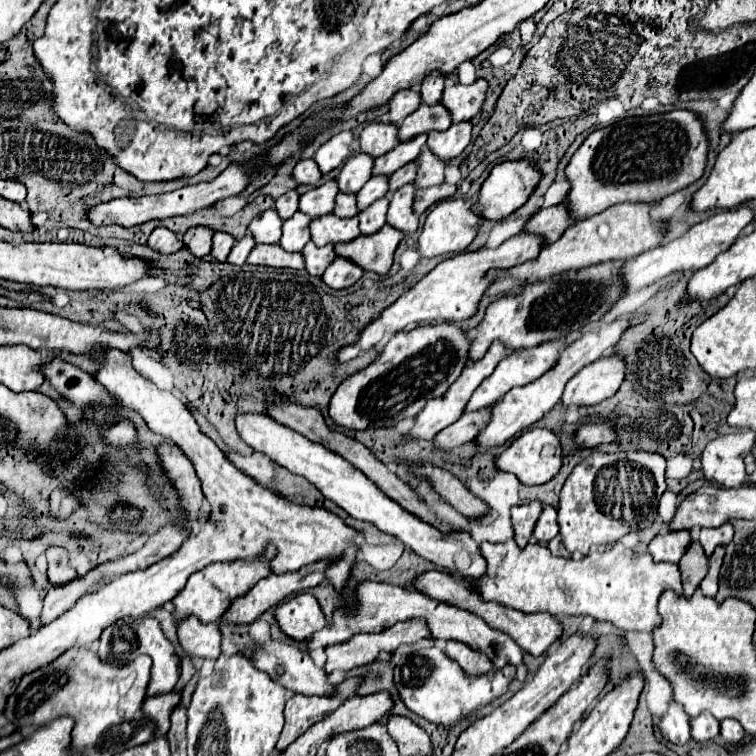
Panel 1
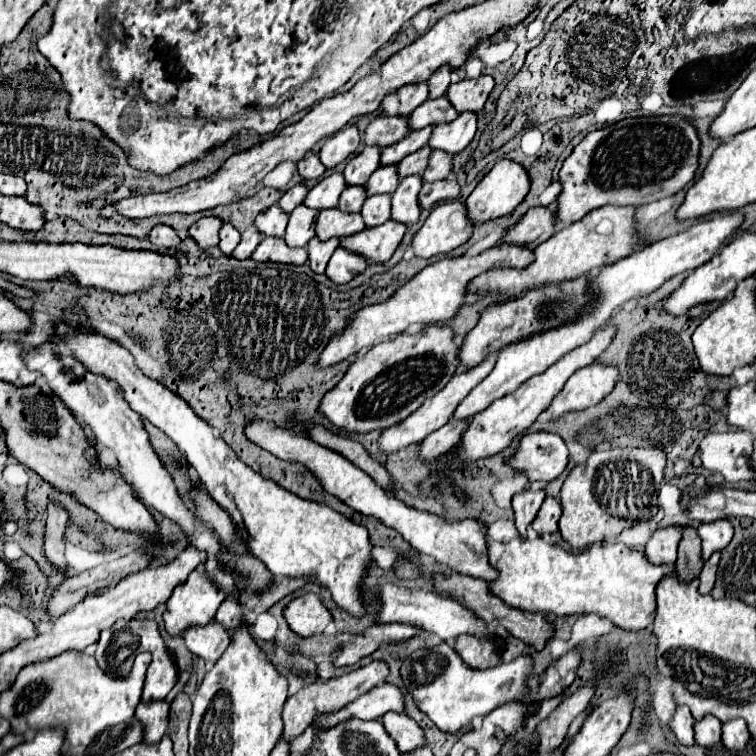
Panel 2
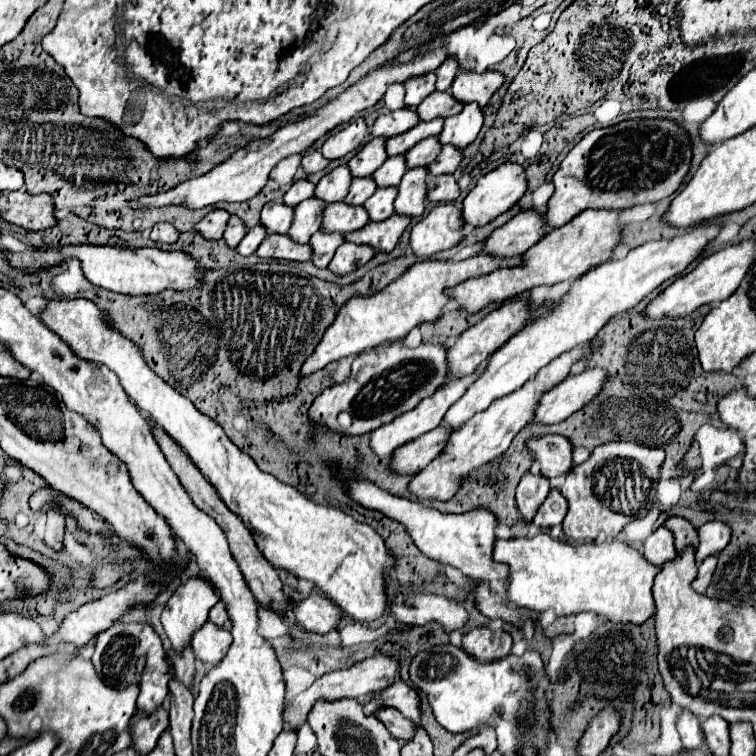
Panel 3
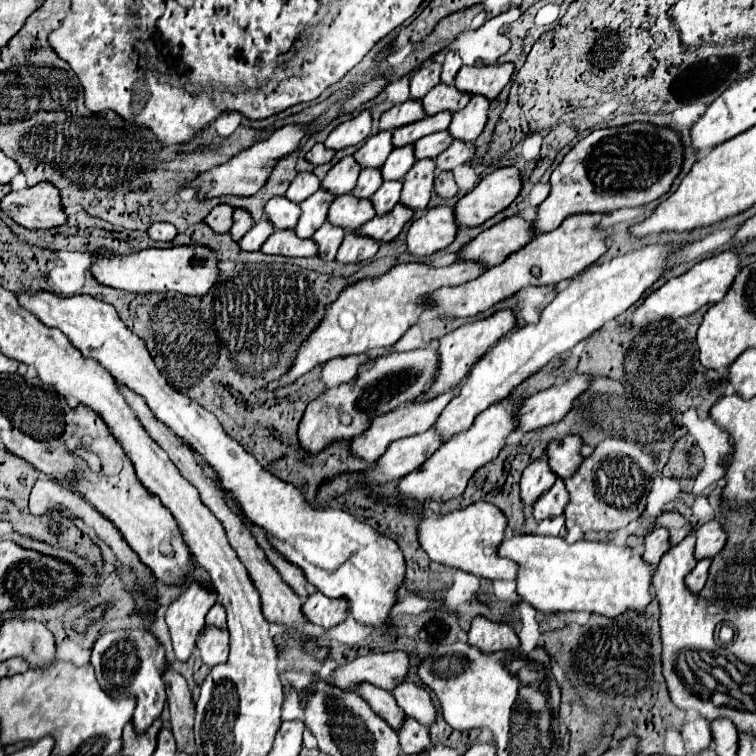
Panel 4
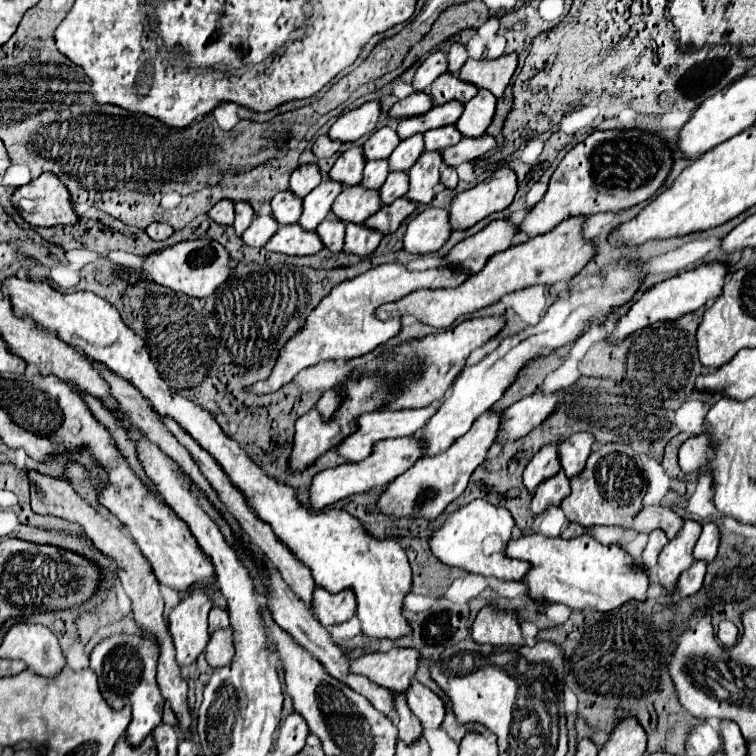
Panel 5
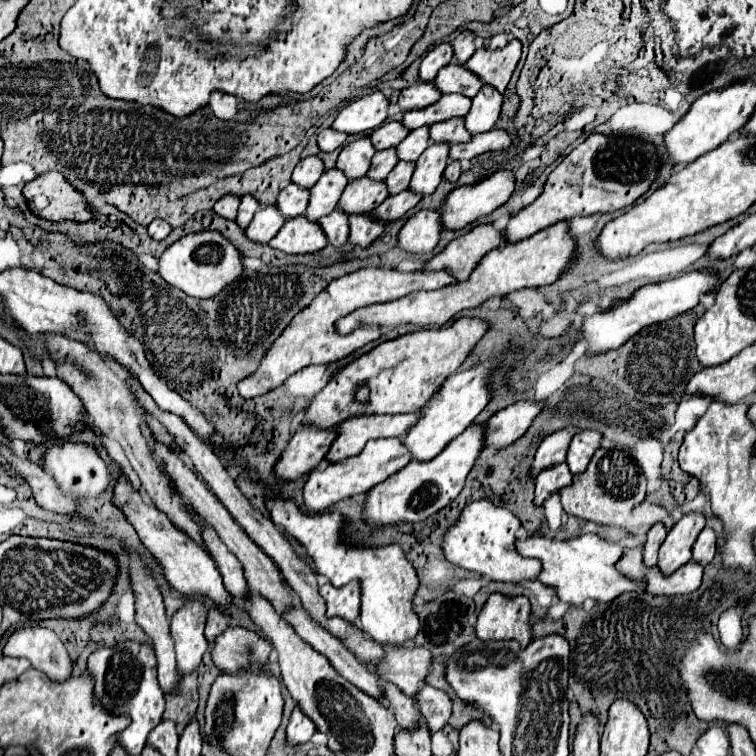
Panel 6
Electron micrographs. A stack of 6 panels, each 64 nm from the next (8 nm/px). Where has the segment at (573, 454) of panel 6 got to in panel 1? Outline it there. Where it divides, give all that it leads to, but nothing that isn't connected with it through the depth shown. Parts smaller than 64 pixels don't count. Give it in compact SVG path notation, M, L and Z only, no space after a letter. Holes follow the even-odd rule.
M532 428L526 430L520 438L516 438L512 442L512 446L502 452L496 458L496 466L504 472L512 472L518 476L518 480L526 486L534 486L534 484L544 484L548 480L552 480L560 468L562 468L562 444L560 438L550 432L550 430L540 430L540 428Z

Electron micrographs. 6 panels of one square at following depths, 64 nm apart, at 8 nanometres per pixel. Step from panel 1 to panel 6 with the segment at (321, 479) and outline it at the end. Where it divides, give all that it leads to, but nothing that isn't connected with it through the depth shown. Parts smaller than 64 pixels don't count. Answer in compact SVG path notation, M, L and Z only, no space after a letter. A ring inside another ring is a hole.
M476 500L464 508L456 526L448 530L448 536L444 538L444 554L452 564L478 572L490 580L510 584L536 580L540 574L540 560L526 558L516 550L516 532L520 528L522 522L508 508L494 506L490 500Z

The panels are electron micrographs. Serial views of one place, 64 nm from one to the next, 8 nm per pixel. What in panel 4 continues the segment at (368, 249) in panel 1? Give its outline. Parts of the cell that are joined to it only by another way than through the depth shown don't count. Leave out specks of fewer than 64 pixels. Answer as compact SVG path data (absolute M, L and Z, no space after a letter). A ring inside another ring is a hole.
M396 204L388 214L374 216L372 220L368 220L368 224L364 224L364 228L360 228L360 234L372 236L378 242L390 242L392 238L396 238L400 234L402 226L412 216L414 216L412 208L408 208L404 204Z

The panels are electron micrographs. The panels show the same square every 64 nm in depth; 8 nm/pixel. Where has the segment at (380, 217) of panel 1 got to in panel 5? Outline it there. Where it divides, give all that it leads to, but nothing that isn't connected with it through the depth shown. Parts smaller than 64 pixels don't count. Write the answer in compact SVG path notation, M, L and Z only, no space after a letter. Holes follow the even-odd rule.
M392 172L388 174L384 186L380 188L382 204L390 204L392 200L404 196L408 192L408 172Z

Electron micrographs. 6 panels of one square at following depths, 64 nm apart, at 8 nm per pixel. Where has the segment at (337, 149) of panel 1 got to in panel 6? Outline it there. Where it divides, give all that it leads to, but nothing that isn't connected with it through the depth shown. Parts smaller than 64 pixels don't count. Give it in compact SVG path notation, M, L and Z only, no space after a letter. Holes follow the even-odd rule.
M374 90L344 106L338 118L334 120L332 128L348 134L362 134L374 130L386 120L388 106L390 106L388 96L380 90Z

